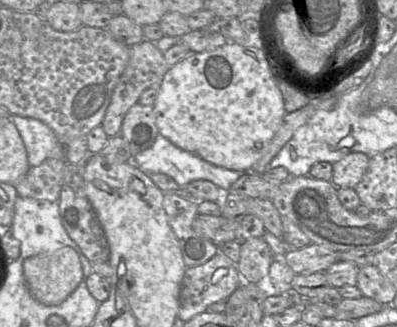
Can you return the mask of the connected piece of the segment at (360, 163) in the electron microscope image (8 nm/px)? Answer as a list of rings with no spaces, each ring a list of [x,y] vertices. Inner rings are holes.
[[[355,152],[333,163],[331,182],[337,188],[354,188],[363,178],[370,157],[365,153]]]

